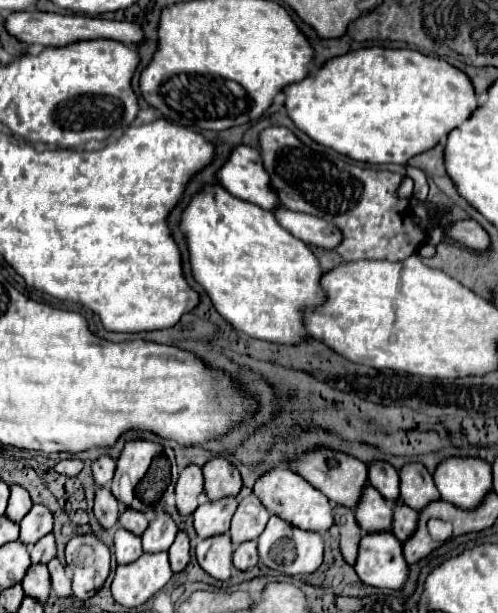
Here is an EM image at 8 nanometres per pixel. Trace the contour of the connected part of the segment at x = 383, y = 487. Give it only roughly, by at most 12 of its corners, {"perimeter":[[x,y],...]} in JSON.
{"perimeter":[[389,463],[369,465],[369,483],[391,503],[401,499],[399,473]]}

